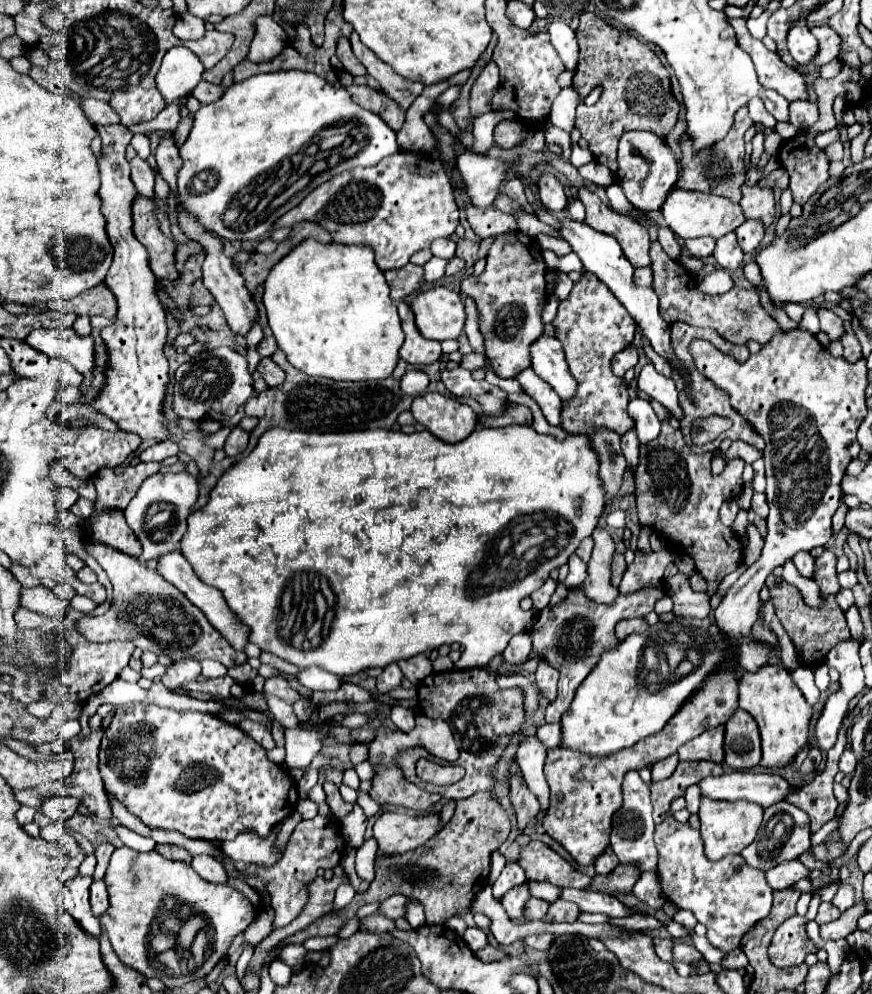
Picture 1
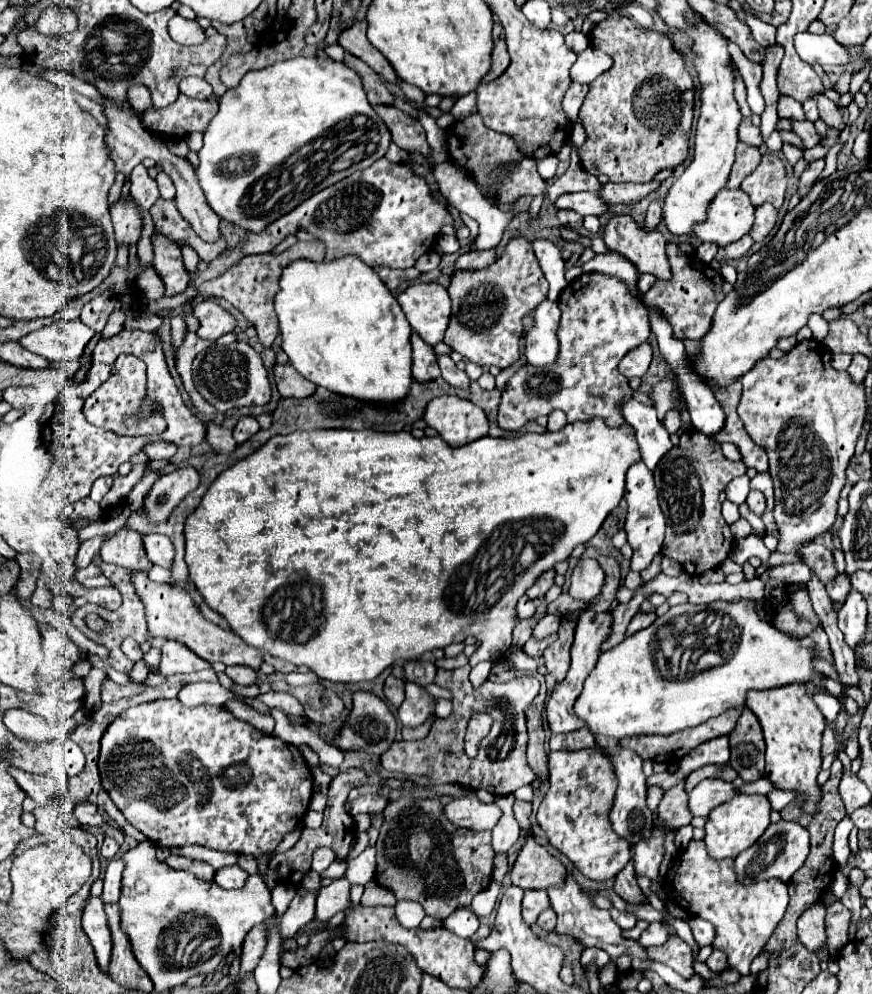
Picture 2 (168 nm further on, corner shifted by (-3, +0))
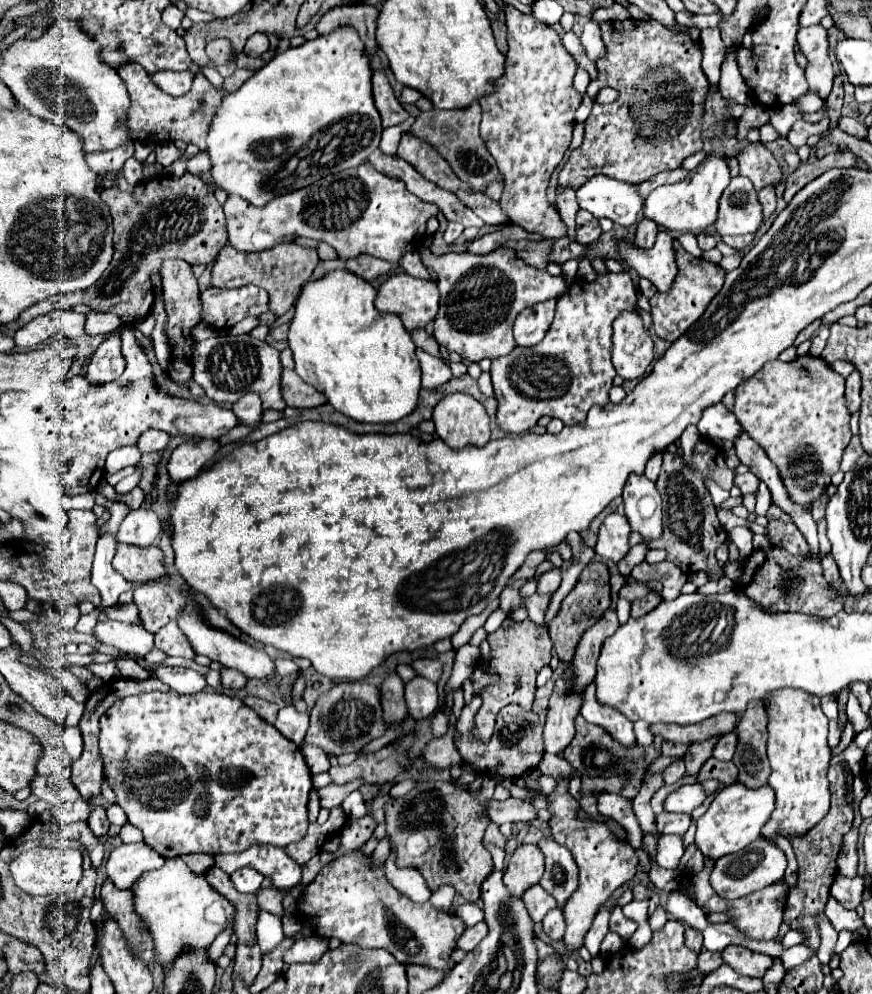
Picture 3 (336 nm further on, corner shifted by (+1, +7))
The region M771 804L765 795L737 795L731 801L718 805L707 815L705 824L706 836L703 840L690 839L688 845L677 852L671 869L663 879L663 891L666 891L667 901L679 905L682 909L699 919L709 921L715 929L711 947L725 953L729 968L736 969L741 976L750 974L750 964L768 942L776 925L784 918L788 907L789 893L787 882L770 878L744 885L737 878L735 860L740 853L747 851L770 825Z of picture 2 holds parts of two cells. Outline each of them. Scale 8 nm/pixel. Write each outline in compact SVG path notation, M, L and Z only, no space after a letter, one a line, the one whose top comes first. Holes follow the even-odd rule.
M737 795L731 801L718 805L707 815L706 836L703 840L709 857L716 860L734 859L747 851L770 825L771 804L765 795Z
M690 839L688 845L677 852L677 860L663 879L663 891L666 891L668 902L679 905L689 915L709 921L709 924L713 925L715 934L711 944L712 949L725 953L729 968L736 969L741 976L751 973L752 960L762 952L774 928L784 918L789 902L787 882L770 878L744 885L737 878L734 859L716 860L709 857L704 840L696 841L696 839Z

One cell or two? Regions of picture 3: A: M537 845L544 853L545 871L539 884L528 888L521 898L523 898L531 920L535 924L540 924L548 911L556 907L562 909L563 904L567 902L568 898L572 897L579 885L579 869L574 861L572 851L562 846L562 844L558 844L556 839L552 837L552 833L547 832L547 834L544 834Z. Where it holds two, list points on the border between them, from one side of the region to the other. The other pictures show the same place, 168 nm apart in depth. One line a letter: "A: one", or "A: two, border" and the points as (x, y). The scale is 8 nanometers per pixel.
A: two, border (539, 885), (556, 900), (557, 906)

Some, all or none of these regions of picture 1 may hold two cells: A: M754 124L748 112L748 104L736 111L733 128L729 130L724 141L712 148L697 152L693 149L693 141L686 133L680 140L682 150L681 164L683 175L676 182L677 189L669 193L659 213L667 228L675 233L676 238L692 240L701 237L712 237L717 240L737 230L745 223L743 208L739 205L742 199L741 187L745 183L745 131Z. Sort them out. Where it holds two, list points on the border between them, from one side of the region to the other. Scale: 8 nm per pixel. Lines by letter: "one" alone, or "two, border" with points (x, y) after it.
A: two, border (677, 188), (699, 191), (710, 190), (714, 194), (722, 195), (738, 203)

